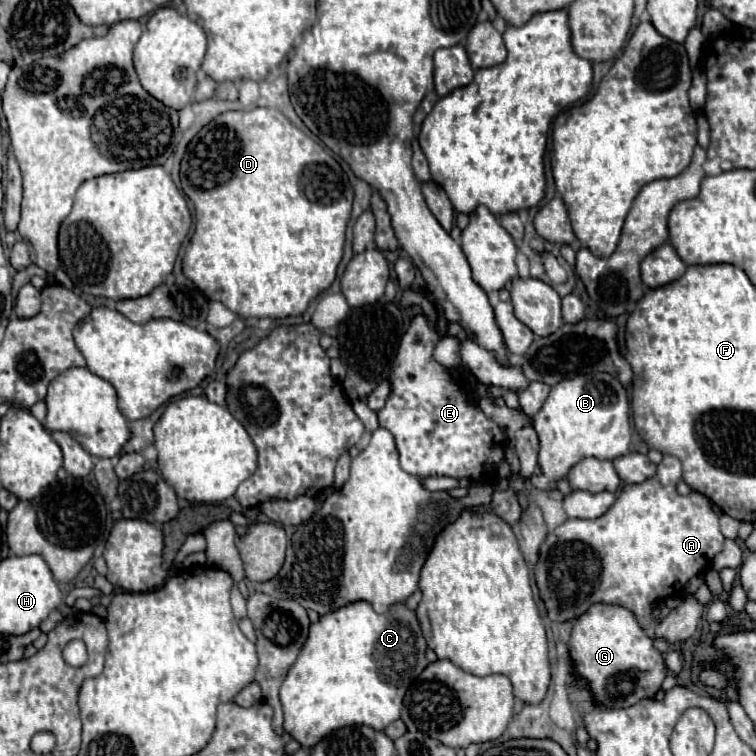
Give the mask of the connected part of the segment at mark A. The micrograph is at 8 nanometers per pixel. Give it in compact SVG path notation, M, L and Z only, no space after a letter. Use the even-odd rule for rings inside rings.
M665 455L663 461L657 465L657 475L643 481L643 483L637 483L637 485L625 485L623 491L619 493L617 501L613 503L613 507L599 519L567 519L563 525L559 525L553 533L547 535L547 539L543 541L541 549L539 549L539 559L537 559L537 565L535 565L535 583L539 587L539 595L541 595L541 601L545 603L547 607L547 617L551 619L551 623L565 623L565 621L575 621L579 619L591 605L597 605L597 603L611 603L611 605L621 605L625 609L629 609L637 623L641 625L641 629L649 629L653 625L653 605L659 601L659 599L667 599L671 597L675 591L681 591L681 587L695 575L699 575L703 569L709 569L711 563L713 563L713 557L723 549L723 541L725 537L721 535L719 531L719 511L717 507L701 493L691 493L687 497L679 495L677 493L677 483L681 481L681 461L673 455Z

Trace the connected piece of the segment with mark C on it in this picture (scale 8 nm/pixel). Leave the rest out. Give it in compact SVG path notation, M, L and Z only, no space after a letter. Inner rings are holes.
M367 601L341 607L339 611L333 611L311 625L307 643L281 685L279 697L285 715L283 729L303 749L315 747L315 743L319 743L323 737L347 725L367 725L375 731L383 731L389 723L399 719L407 687L425 667L425 639L421 635L419 621L403 603L397 603L385 615L375 613Z

